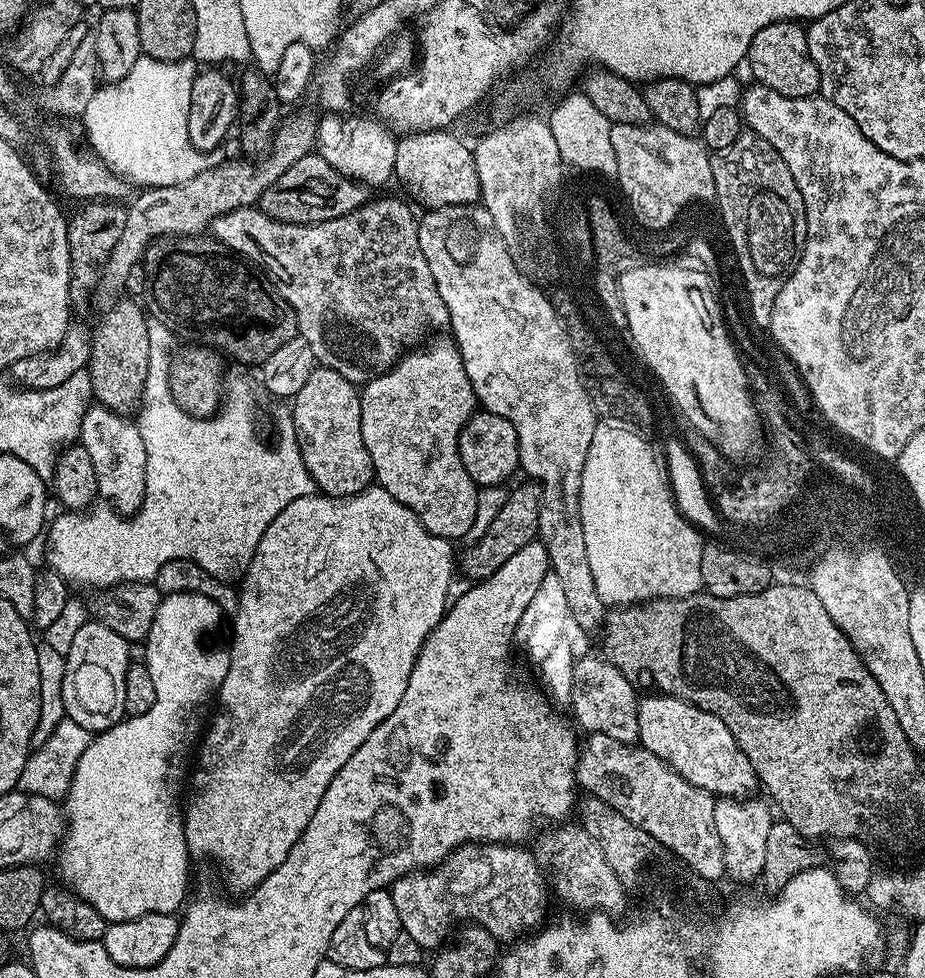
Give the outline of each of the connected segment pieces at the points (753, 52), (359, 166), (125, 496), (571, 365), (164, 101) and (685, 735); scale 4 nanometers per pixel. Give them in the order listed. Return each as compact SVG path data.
M779 20L770 26L762 26L750 42L746 68L752 71L753 81L770 90L778 90L786 98L806 98L820 91L818 66L810 58L807 31L797 21Z
M324 114L319 117L316 126L315 151L334 170L346 174L352 180L375 186L384 184L394 176L394 154L397 137L379 119L353 114Z
M96 402L84 410L78 443L84 447L86 454L90 454L90 463L94 466L97 493L124 516L131 516L137 512L142 506L146 490L146 446L142 446L140 427L129 417L119 416L114 410L105 408L103 404Z
M479 203L474 204L451 204L445 208L434 208L423 213L418 220L418 246L422 246L422 254L426 254L426 262L430 266L430 274L434 274L434 282L438 286L438 294L442 294L442 302L446 302L448 311L448 323L454 343L460 349L460 357L466 366L466 374L470 378L470 386L474 390L477 401L487 411L506 418L514 426L518 434L518 450L520 451L520 468L525 472L529 481L540 485L540 513L538 514L538 530L536 531L539 543L546 546L548 551L548 567L558 574L560 583L566 593L566 606L571 623L576 624L584 632L592 632L601 627L606 615L606 606L602 598L598 598L598 586L594 586L594 574L590 574L590 557L586 554L586 534L582 534L582 518L580 517L580 491L582 490L582 466L586 466L586 454L590 450L590 442L594 438L598 419L595 408L590 404L585 395L585 388L582 386L580 377L580 362L572 345L572 340L565 340L564 333L567 329L560 331L565 321L560 319L560 313L555 303L544 297L544 292L538 288L532 291L532 282L521 280L516 275L516 265L502 242L498 230L495 229L494 221L487 210Z
M141 54L138 58L138 62L134 62L134 67L130 69L130 74L126 74L126 78L122 78L118 81L117 84L109 84L105 83L103 86L96 89L96 93L94 94L94 98L90 98L90 102L86 106L86 110L84 111L84 115L82 117L82 123L84 123L84 132L88 135L88 140L90 143L91 151L95 152L97 156L100 157L101 160L104 161L105 164L108 165L109 168L112 169L113 172L117 172L119 176L124 177L125 180L128 181L129 185L136 186L136 184L140 184L139 187L141 189L145 188L161 188L162 186L174 186L175 184L185 184L186 182L190 182L190 178L194 178L198 174L202 174L210 167L210 160L205 153L199 152L197 148L194 146L190 146L190 134L186 130L186 118L188 117L188 107L190 106L190 94L192 93L192 78L194 75L194 69L192 69L193 61L191 59L187 60L176 60L171 64L170 62L162 62L161 60L155 60L154 58L150 58L149 56Z
M655 694L638 703L638 741L640 747L658 754L686 782L712 793L717 798L748 798L757 791L758 781L750 758L742 754L734 734L706 710L677 696Z

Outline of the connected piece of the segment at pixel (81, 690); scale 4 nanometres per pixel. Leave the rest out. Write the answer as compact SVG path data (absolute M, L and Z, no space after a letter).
M95 618L89 619L82 626L71 643L62 680L64 715L67 719L78 722L78 726L85 728L89 734L102 733L125 719L126 674L130 663L128 648L129 641L114 634L110 626Z

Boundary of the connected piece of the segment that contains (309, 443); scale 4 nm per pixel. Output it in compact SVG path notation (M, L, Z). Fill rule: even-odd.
M318 366L306 378L306 386L291 397L290 415L296 441L314 478L317 489L325 496L357 496L373 483L374 473L370 450L362 442L362 410L357 385L348 381L338 370Z

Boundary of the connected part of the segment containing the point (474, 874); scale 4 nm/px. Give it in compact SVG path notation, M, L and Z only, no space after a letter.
M464 844L440 863L429 869L408 872L389 887L403 931L425 950L439 949L446 941L452 926L459 922L476 923L490 932L499 942L513 941L525 932L541 927L547 919L548 881L531 849L514 844Z

